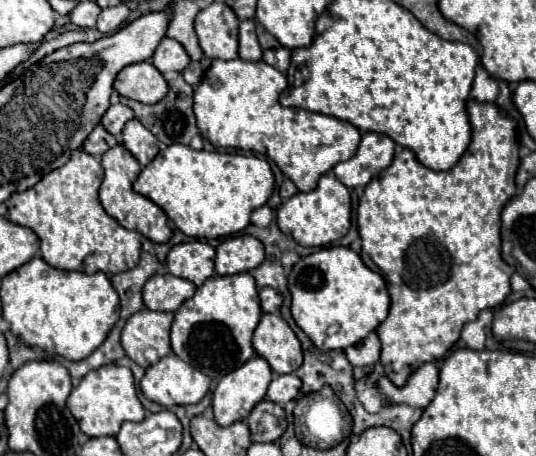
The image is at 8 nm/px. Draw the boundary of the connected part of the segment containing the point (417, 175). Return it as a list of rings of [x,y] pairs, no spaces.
[[[469,99],[467,101],[467,115],[469,115],[469,121],[471,121],[471,143],[467,147],[467,151],[463,153],[463,157],[459,159],[459,163],[445,171],[445,173],[435,173],[435,171],[427,171],[427,167],[423,167],[417,157],[413,155],[413,151],[409,149],[399,149],[393,157],[393,163],[381,171],[377,177],[373,177],[369,181],[369,185],[365,187],[365,193],[363,197],[359,199],[359,209],[357,209],[357,225],[359,225],[359,237],[361,237],[361,251],[367,253],[373,263],[381,269],[383,273],[383,279],[387,283],[387,291],[389,291],[389,297],[391,297],[391,309],[389,309],[389,317],[377,327],[377,335],[379,335],[379,341],[381,341],[381,367],[385,371],[385,377],[391,379],[393,385],[397,387],[403,387],[407,377],[423,363],[427,361],[437,361],[441,359],[453,345],[455,341],[459,339],[459,333],[461,333],[461,327],[469,321],[475,321],[479,311],[483,309],[493,309],[497,305],[501,305],[505,301],[505,297],[511,293],[511,287],[509,287],[509,277],[513,275],[513,267],[509,267],[503,259],[501,259],[501,235],[499,235],[499,229],[501,229],[501,209],[503,205],[515,195],[515,171],[517,171],[517,165],[519,165],[519,143],[517,143],[517,137],[515,137],[515,121],[513,119],[507,119],[507,117],[501,117],[499,109],[493,105],[493,103],[479,103],[475,99]]]

